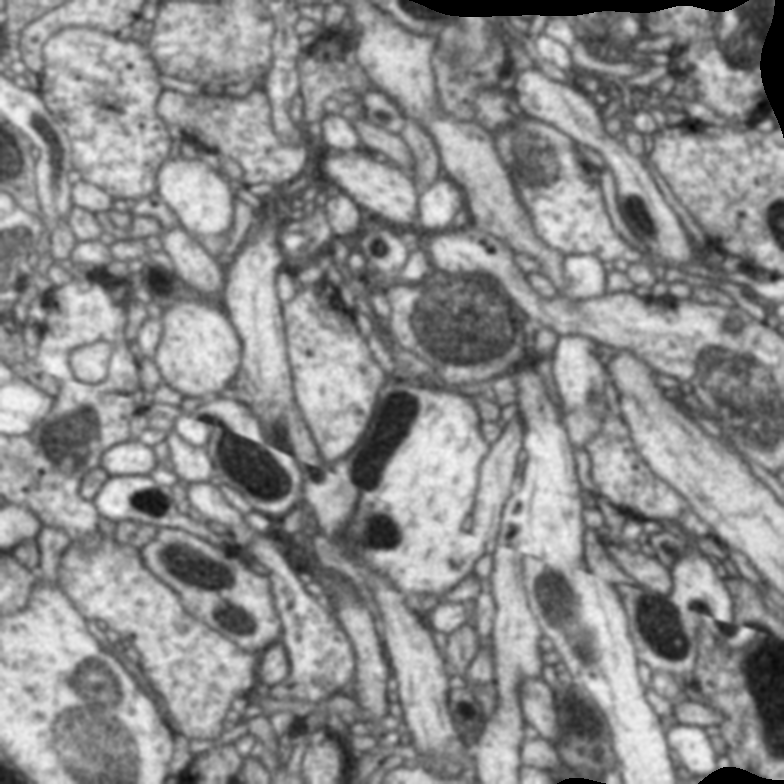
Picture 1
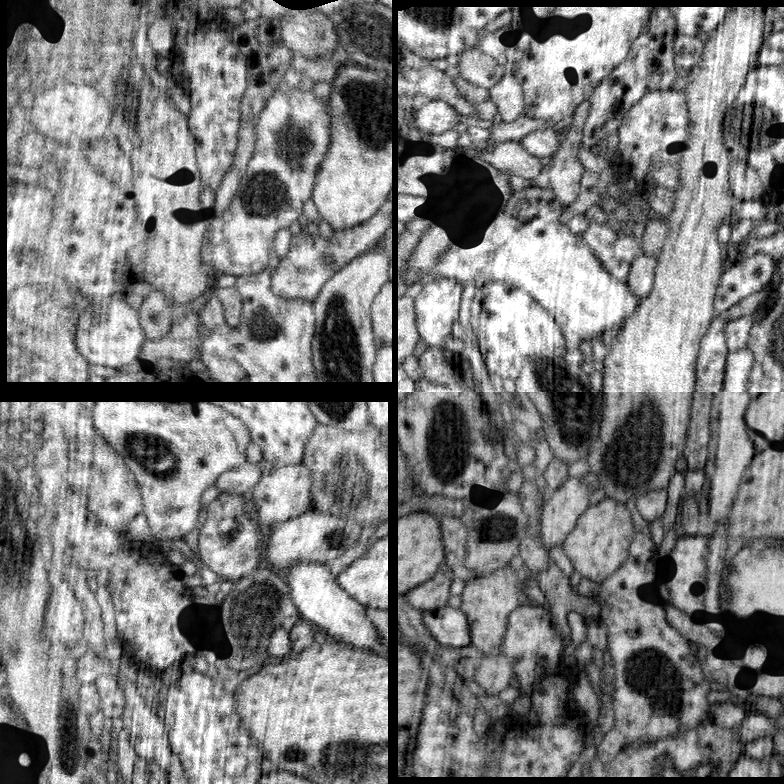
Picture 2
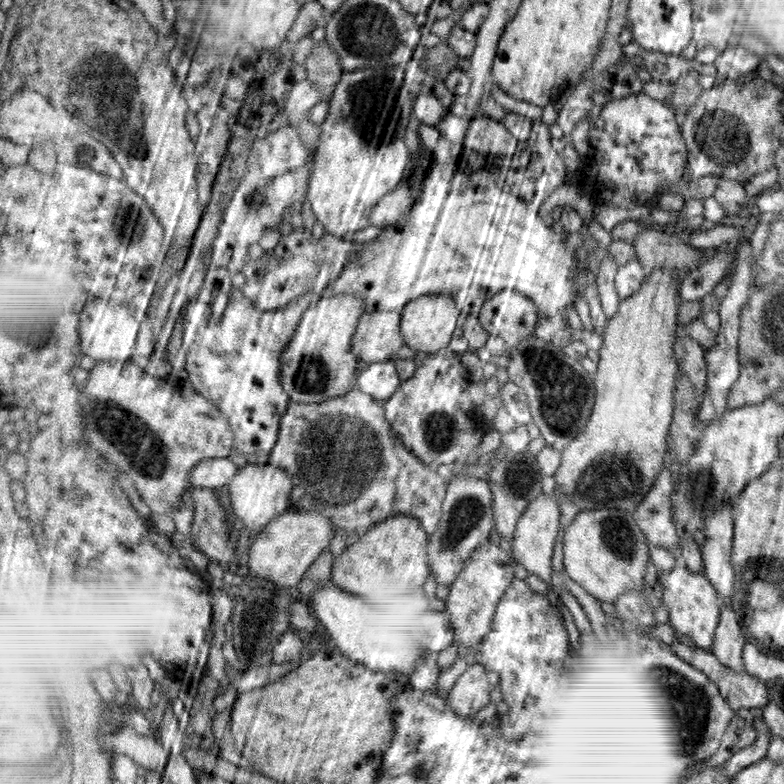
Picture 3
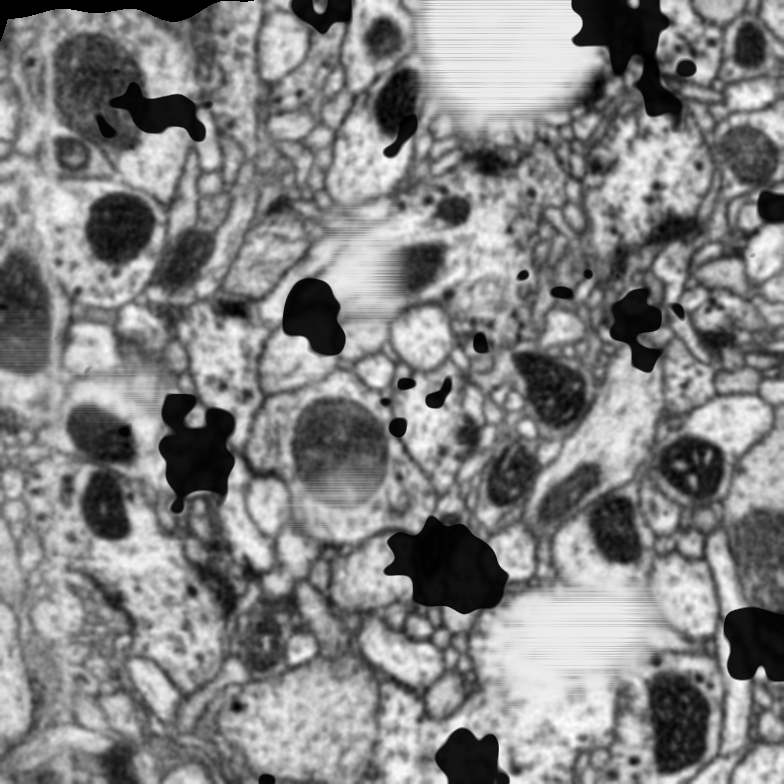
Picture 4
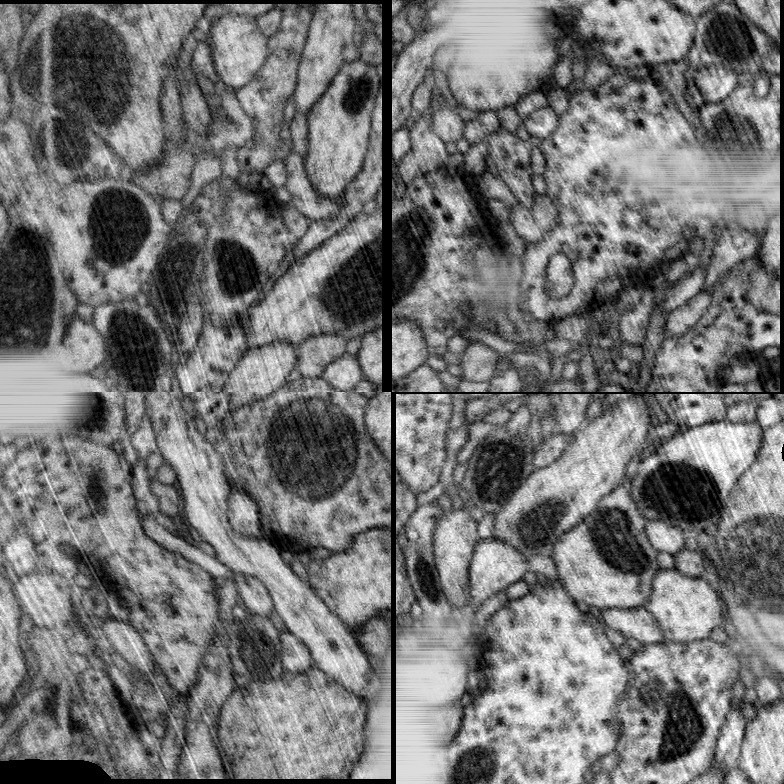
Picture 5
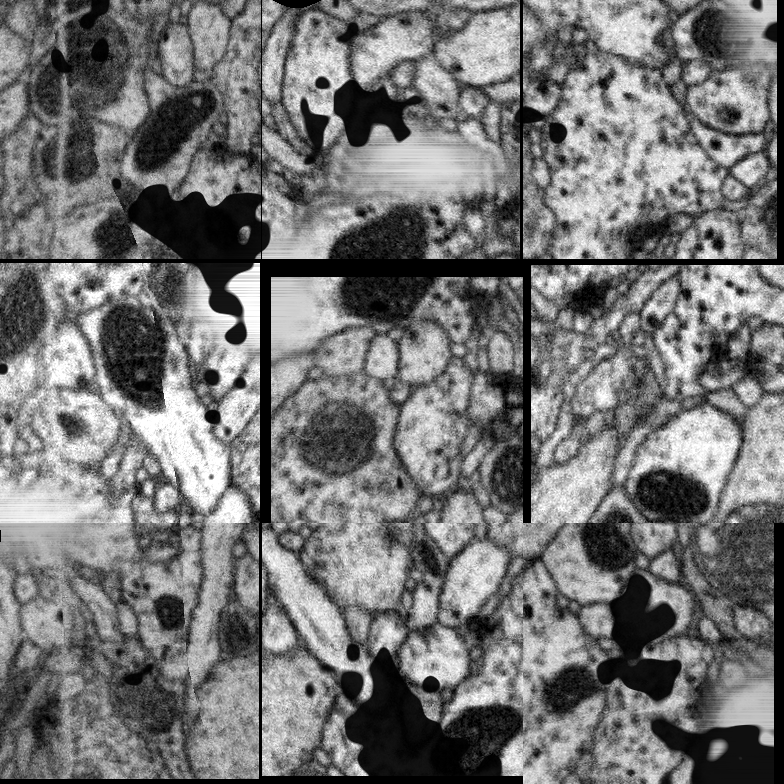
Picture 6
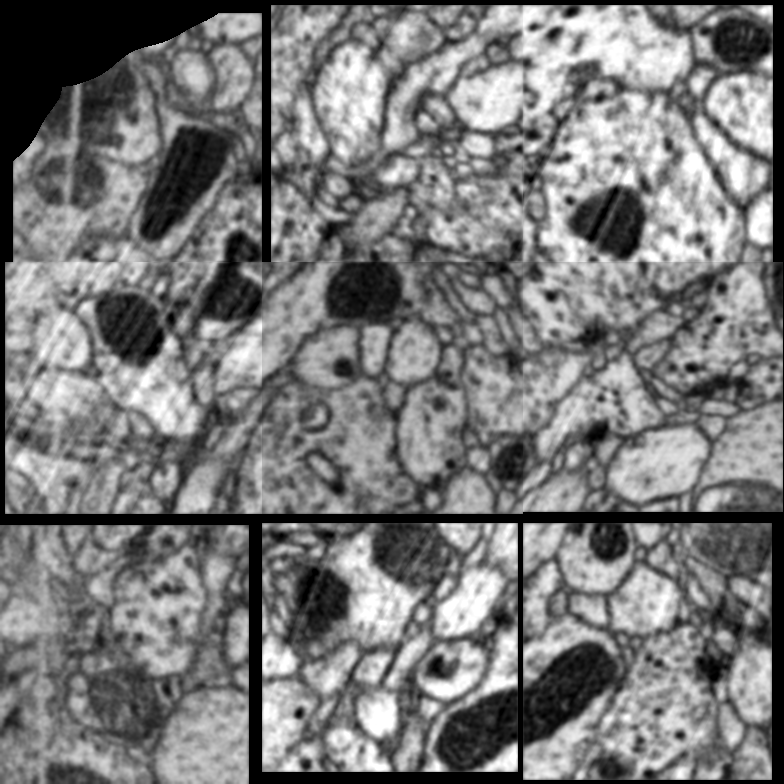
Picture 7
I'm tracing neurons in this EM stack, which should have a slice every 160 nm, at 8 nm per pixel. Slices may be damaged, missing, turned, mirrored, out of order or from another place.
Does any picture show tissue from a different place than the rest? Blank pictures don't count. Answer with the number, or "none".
1

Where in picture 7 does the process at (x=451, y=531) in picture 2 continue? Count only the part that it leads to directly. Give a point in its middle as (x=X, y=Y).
(x=273, y=492)

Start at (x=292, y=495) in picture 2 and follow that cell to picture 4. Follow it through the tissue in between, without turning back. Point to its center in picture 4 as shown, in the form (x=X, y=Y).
(x=270, y=500)

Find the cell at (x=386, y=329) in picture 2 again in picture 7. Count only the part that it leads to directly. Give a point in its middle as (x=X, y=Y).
(x=329, y=358)

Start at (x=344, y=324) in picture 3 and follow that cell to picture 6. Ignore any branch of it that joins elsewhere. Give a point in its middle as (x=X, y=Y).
(x=280, y=382)

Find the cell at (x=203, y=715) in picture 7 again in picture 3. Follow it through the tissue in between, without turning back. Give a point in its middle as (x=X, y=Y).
(x=321, y=729)

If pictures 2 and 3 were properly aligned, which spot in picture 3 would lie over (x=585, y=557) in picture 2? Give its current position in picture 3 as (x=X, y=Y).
(x=578, y=559)

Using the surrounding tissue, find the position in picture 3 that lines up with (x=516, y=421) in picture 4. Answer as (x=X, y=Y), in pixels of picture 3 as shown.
(x=521, y=412)

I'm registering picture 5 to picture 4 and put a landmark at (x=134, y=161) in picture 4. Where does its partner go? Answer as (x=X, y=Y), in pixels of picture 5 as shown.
(x=128, y=155)

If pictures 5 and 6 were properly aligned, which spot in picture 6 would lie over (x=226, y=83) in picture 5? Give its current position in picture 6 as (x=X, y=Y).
(x=207, y=60)

